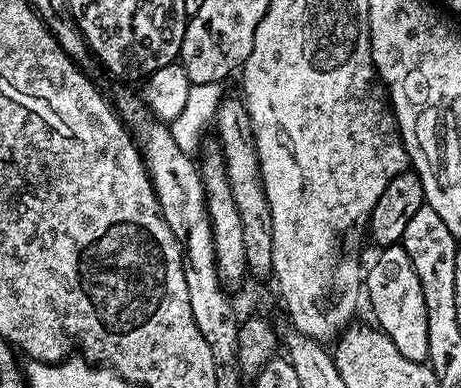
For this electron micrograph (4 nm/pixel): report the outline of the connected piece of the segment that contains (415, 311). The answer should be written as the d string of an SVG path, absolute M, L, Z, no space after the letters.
M403 245L385 246L379 251L380 255L372 262L368 274L366 270L366 302L372 305L372 314L375 325L384 331L390 340L394 340L394 348L406 356L406 360L424 362L428 356L428 317L426 316L426 304L422 296L422 288L418 276L414 272L414 264L406 256Z

